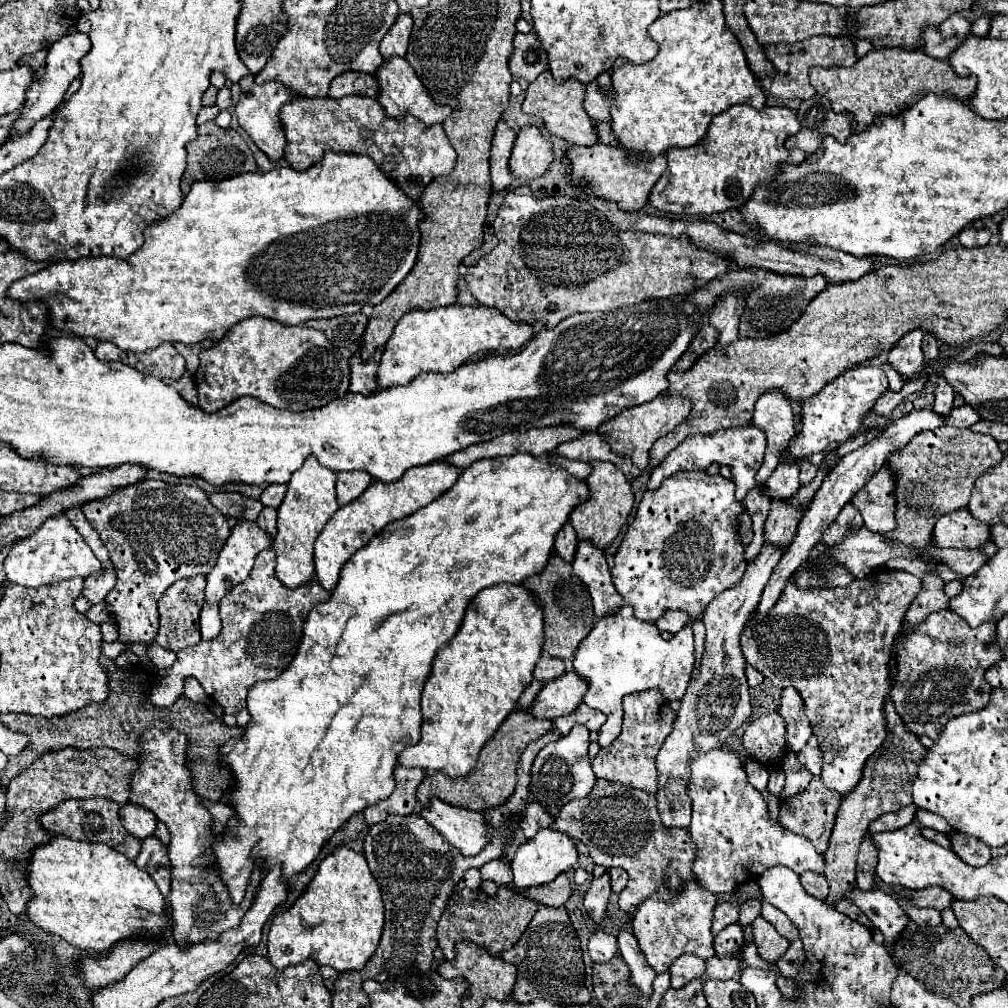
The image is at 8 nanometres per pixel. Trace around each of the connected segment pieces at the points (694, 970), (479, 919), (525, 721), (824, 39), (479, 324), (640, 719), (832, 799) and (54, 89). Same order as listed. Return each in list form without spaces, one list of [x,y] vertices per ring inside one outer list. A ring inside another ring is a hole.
[[[684,954],[678,960],[672,962],[670,966],[670,988],[682,988],[686,986],[690,980],[702,976],[706,970],[704,960],[694,956],[694,954]]]
[[[500,886],[496,896],[486,896],[482,888],[476,888],[476,890],[464,888],[450,898],[438,922],[438,930],[436,930],[438,946],[444,952],[446,960],[454,958],[454,946],[458,944],[458,940],[472,940],[480,948],[488,950],[490,954],[500,954],[504,950],[510,950],[518,942],[526,926],[530,924],[537,912],[537,906],[535,901],[526,896],[514,894],[512,888],[508,886]]]
[[[514,710],[502,722],[498,732],[484,744],[484,748],[478,756],[478,762],[476,762],[476,770],[470,770],[470,774],[458,776],[458,778],[450,778],[448,774],[438,774],[438,772],[424,778],[424,782],[416,790],[416,798],[418,798],[420,806],[428,806],[432,798],[438,798],[452,806],[462,806],[466,810],[476,810],[476,812],[484,812],[488,808],[502,806],[502,802],[506,802],[514,792],[516,766],[518,766],[518,760],[520,760],[524,748],[530,742],[534,742],[536,738],[544,736],[550,728],[552,728],[550,720],[532,718],[530,712]]]
[[[824,34],[806,38],[806,40],[794,42],[794,44],[784,44],[784,42],[766,44],[764,46],[764,54],[772,62],[776,74],[758,78],[758,82],[760,82],[762,88],[766,86],[766,92],[770,92],[776,98],[784,98],[784,100],[788,100],[788,98],[798,98],[798,100],[812,98],[816,94],[816,90],[814,90],[814,86],[808,80],[810,66],[854,66],[858,62],[858,56],[856,56],[854,48],[856,48],[856,44],[850,38],[824,36]]]
[[[452,304],[434,310],[414,310],[396,324],[388,344],[384,346],[378,366],[378,386],[390,388],[398,384],[410,384],[422,372],[450,374],[478,352],[518,350],[532,338],[532,334],[534,324],[510,320],[500,310],[488,306]]]
[[[646,690],[640,694],[630,694],[624,698],[624,724],[620,736],[598,752],[592,762],[592,770],[598,778],[606,778],[608,782],[620,782],[632,788],[640,788],[646,792],[656,792],[656,754],[672,730],[674,710],[670,702],[658,690]]]
[[[814,776],[808,790],[796,794],[794,798],[782,800],[778,822],[780,822],[784,828],[788,828],[788,830],[806,836],[806,838],[816,846],[816,850],[818,850],[820,854],[824,854],[826,848],[828,848],[828,838],[830,838],[830,832],[832,832],[832,826],[834,826],[834,818],[836,818],[836,810],[838,810],[838,808],[840,808],[840,796],[838,796],[834,790],[826,788],[826,786],[820,782],[818,776]]]
[[[72,32],[64,38],[60,38],[58,42],[52,44],[52,48],[48,48],[48,54],[46,54],[46,72],[40,80],[36,80],[30,90],[26,90],[26,102],[24,102],[24,108],[22,108],[22,114],[20,118],[14,122],[12,126],[12,132],[6,140],[10,138],[16,138],[16,136],[22,136],[26,132],[32,130],[34,122],[46,118],[46,114],[50,114],[64,98],[64,92],[68,90],[70,82],[80,74],[80,60],[90,52],[90,38],[82,32]]]

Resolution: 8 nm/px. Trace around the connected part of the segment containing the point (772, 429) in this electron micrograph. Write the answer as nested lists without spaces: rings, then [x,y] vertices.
[[[770,390],[762,394],[756,402],[754,418],[752,422],[766,432],[768,448],[764,454],[764,462],[756,474],[756,480],[760,484],[766,484],[770,474],[776,470],[780,462],[782,450],[788,446],[788,442],[794,438],[794,410],[790,398],[782,394],[782,390]]]

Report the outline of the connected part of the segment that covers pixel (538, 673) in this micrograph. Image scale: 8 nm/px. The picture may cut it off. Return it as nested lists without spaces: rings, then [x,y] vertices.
[[[542,656],[534,668],[534,678],[540,682],[550,682],[566,672],[566,664],[560,658]]]

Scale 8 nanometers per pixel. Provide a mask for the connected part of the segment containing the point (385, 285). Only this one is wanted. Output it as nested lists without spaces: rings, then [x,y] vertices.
[[[326,152],[324,158],[314,164],[312,168],[298,172],[288,166],[274,168],[270,172],[252,172],[252,174],[238,174],[234,178],[226,180],[196,180],[184,198],[184,204],[172,212],[168,218],[160,220],[158,224],[152,224],[144,230],[144,246],[136,250],[128,260],[122,258],[80,258],[76,262],[56,262],[48,268],[30,274],[18,282],[12,284],[8,290],[12,300],[28,302],[28,300],[44,300],[50,308],[50,322],[58,330],[72,332],[80,338],[96,338],[96,340],[108,340],[120,346],[122,350],[132,352],[144,352],[152,350],[164,342],[182,342],[182,344],[196,344],[202,340],[216,340],[220,342],[222,336],[228,334],[228,330],[238,324],[240,320],[246,320],[250,316],[262,316],[276,320],[286,326],[298,326],[312,318],[334,318],[344,314],[356,314],[364,304],[376,306],[380,304],[412,270],[420,246],[420,228],[418,224],[424,220],[424,212],[418,202],[408,198],[382,170],[372,162],[366,154],[344,154],[344,152]]]

